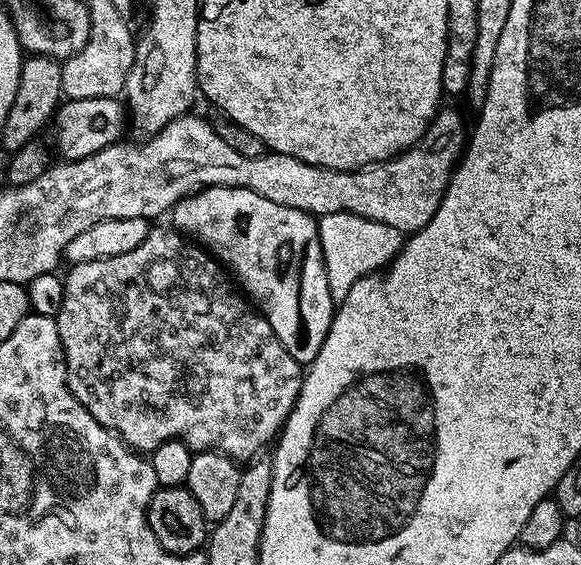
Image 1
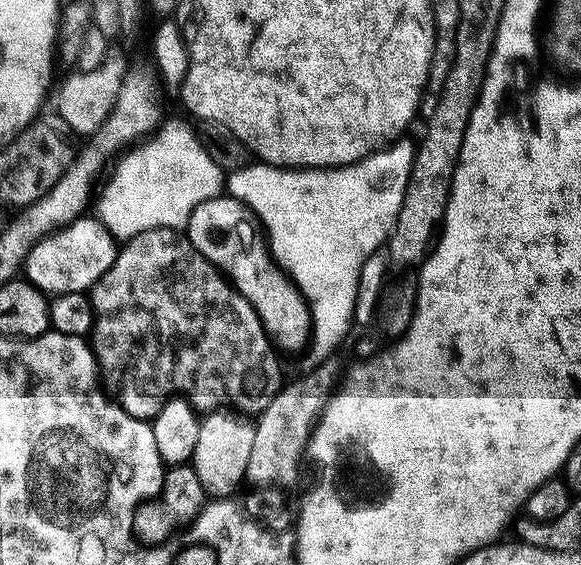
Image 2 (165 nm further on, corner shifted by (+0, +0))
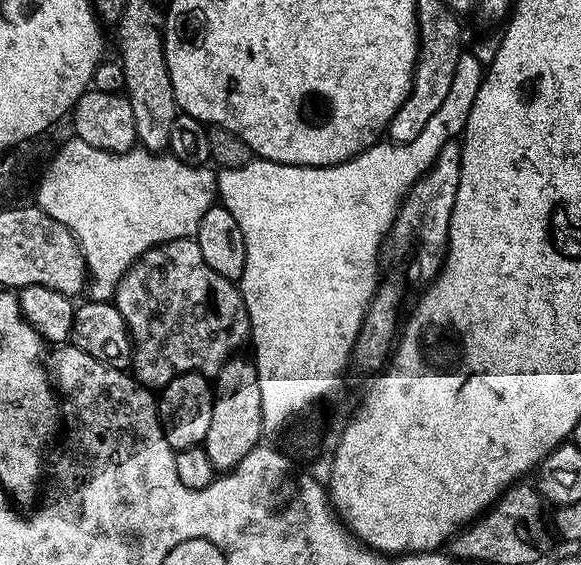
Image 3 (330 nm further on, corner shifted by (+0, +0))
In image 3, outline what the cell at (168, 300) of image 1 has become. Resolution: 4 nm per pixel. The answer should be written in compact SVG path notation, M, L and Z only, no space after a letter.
M195 238L156 244L143 252L116 283L114 305L128 326L131 375L137 385L148 390L163 389L184 372L216 377L224 363L241 351L244 340L246 344L250 336L248 311L239 287L208 265Z

